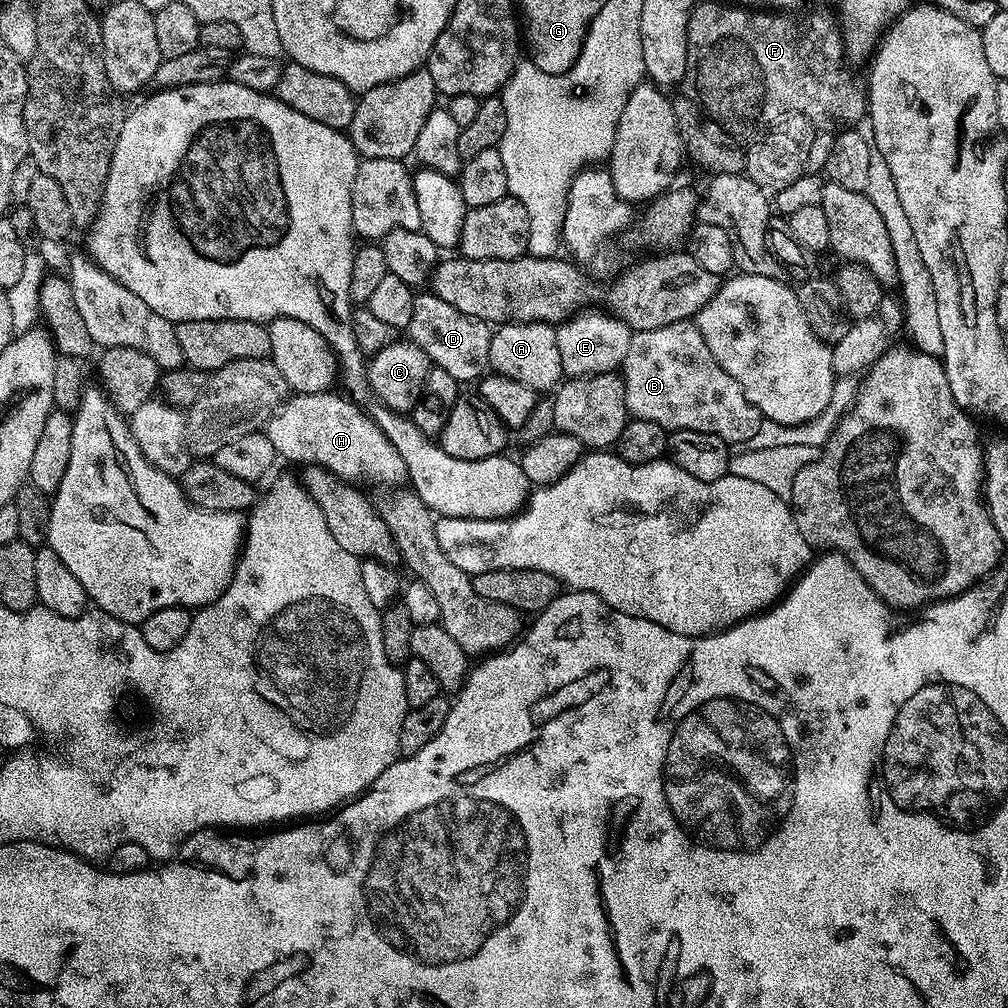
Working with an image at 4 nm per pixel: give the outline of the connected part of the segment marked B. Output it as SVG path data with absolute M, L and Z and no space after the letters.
M692 320L635 333L622 375L629 417L658 422L658 426L672 432L698 430L714 434L729 446L744 446L758 431L760 411L748 401L744 388L718 366L706 338Z

